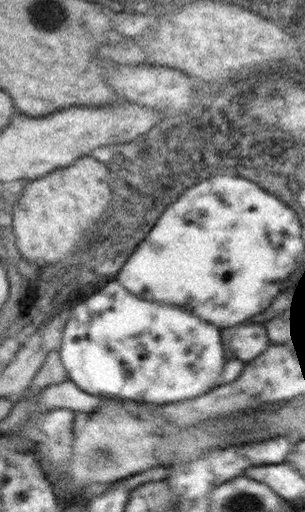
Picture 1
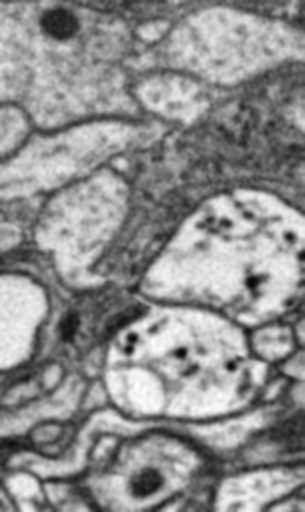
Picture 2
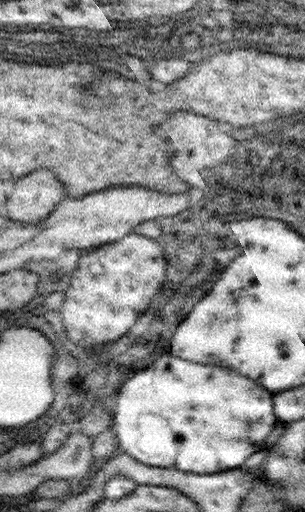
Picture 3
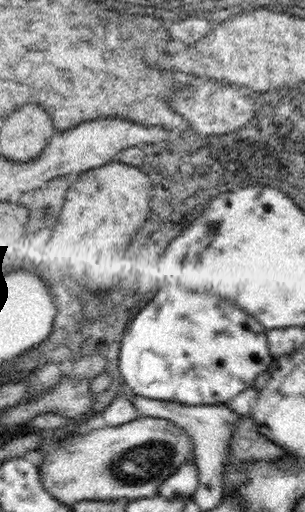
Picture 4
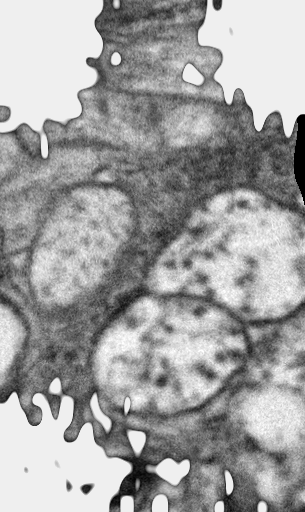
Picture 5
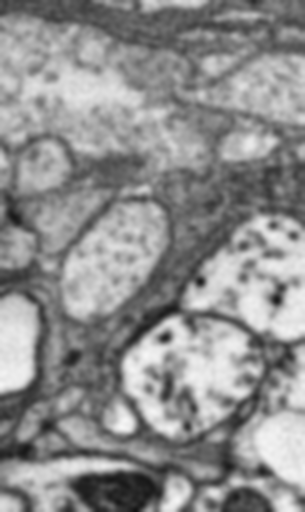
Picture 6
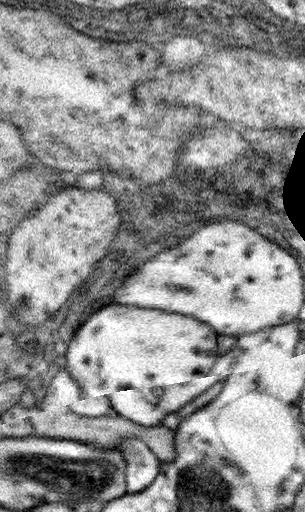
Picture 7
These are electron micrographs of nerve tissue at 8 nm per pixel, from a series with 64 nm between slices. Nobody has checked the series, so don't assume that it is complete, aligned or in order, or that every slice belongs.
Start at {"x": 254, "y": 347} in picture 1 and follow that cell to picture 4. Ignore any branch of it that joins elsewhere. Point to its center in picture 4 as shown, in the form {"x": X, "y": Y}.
{"x": 283, "y": 342}

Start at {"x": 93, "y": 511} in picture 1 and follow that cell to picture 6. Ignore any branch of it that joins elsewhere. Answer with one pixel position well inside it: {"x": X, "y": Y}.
{"x": 177, "y": 493}

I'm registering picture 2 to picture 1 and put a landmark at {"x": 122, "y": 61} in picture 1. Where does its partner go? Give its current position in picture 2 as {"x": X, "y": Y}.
{"x": 136, "y": 67}

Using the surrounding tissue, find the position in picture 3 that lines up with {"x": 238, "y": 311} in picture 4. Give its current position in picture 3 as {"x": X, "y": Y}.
{"x": 243, "y": 375}

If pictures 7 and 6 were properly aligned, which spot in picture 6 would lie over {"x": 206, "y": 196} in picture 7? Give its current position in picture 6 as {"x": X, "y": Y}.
{"x": 257, "y": 191}

